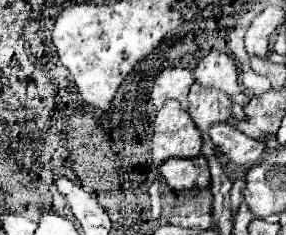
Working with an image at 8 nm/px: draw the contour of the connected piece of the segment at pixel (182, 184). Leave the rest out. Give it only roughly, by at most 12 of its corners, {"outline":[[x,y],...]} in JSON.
{"outline":[[204,156],[170,158],[160,174],[172,190],[210,186]]}

